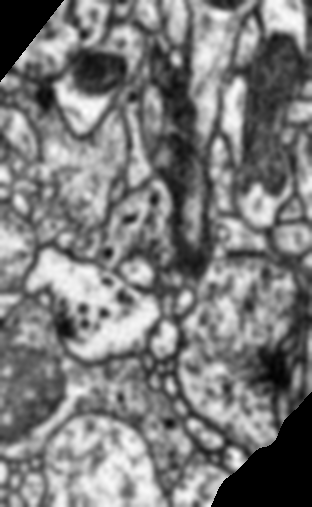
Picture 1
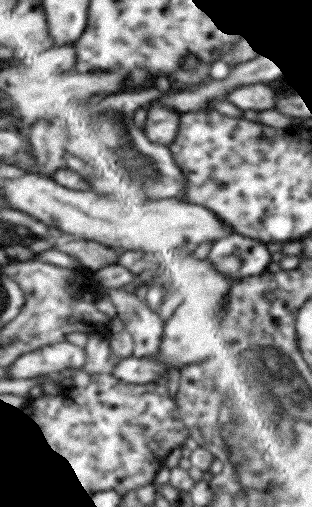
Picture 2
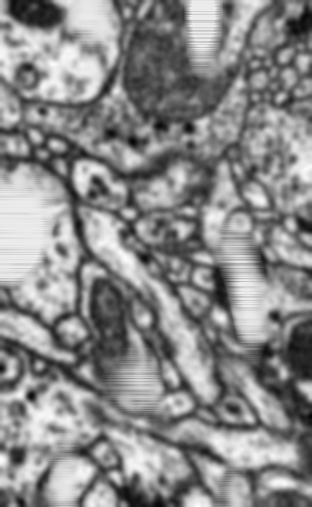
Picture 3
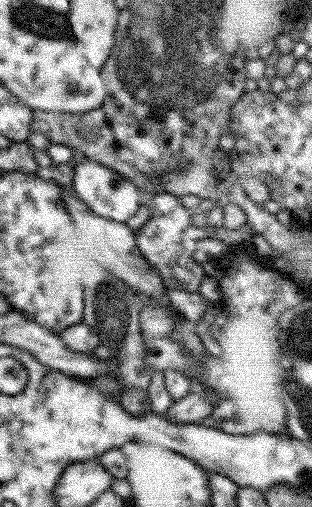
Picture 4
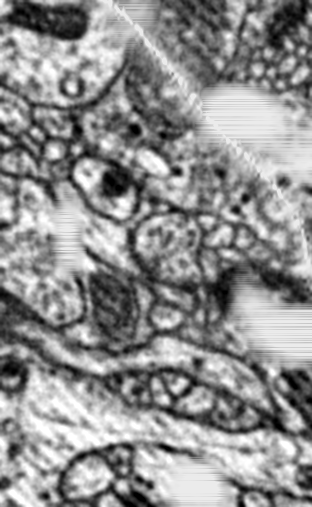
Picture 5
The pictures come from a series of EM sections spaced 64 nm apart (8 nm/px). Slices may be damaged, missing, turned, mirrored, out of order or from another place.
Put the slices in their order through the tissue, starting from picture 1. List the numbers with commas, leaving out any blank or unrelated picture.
1, 2, 3, 4, 5

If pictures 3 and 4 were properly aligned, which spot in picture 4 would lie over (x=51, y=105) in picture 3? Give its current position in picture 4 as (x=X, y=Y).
(x=56, y=115)

